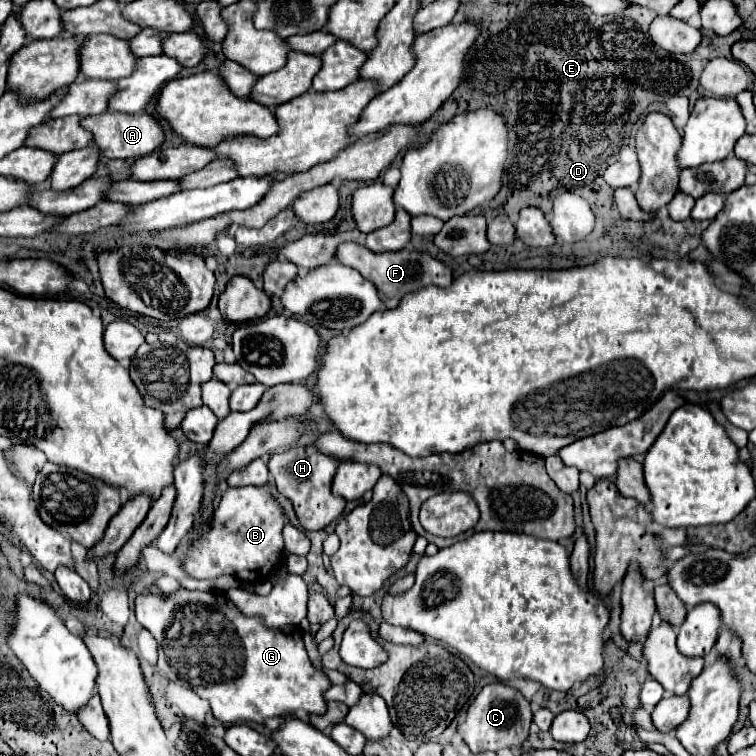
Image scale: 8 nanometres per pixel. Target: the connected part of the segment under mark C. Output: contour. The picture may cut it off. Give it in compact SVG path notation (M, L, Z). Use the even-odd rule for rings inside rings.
M493 682L493 684L487 684L479 692L479 696L473 700L473 704L467 710L467 718L463 724L459 724L457 732L475 754L485 752L485 750L497 752L499 748L505 748L505 746L509 748L521 746L527 740L531 716L533 714L531 714L529 702L517 688L503 682Z

